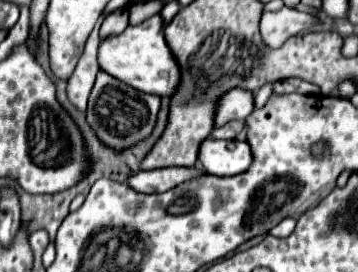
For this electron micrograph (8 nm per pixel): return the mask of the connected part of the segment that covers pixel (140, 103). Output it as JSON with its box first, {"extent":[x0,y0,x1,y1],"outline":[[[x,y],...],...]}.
{"extent":[86,71,160,153],"outline":[[[98,71],[94,89],[88,99],[86,121],[90,123],[102,145],[106,145],[116,153],[122,153],[152,135],[156,127],[158,111],[160,111],[160,97],[140,93],[134,87],[118,81],[116,77],[110,77],[106,71]]]}

